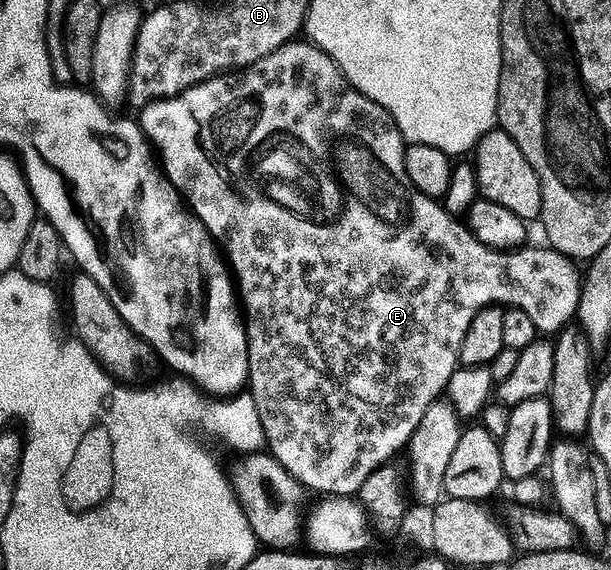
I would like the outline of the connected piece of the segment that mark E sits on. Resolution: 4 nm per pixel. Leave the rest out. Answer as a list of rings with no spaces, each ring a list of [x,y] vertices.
[[[309,42],[300,43],[286,44],[282,49],[268,54],[266,58],[256,62],[250,68],[244,68],[241,71],[230,71],[221,76],[212,77],[211,80],[204,81],[202,84],[196,85],[194,88],[190,88],[170,100],[152,101],[146,108],[141,109],[140,123],[144,134],[150,139],[157,159],[160,161],[162,171],[166,173],[166,179],[178,191],[178,195],[182,197],[190,211],[198,217],[198,221],[210,231],[210,237],[213,238],[215,244],[224,253],[225,259],[232,269],[232,276],[236,281],[237,291],[240,293],[240,304],[244,309],[244,323],[246,325],[246,337],[248,338],[248,358],[250,359],[248,392],[249,395],[254,397],[256,410],[260,410],[269,455],[277,458],[280,466],[284,466],[284,470],[288,470],[288,474],[292,474],[292,478],[296,478],[302,483],[303,488],[311,493],[319,492],[319,497],[322,498],[354,498],[357,497],[360,486],[364,486],[364,482],[368,482],[368,478],[372,478],[372,474],[376,474],[376,470],[385,468],[387,464],[391,463],[395,459],[394,455],[397,452],[405,453],[407,451],[410,440],[416,434],[417,427],[420,426],[420,422],[424,419],[424,414],[447,391],[449,380],[454,372],[460,368],[462,343],[478,312],[495,306],[501,306],[505,309],[519,308],[528,314],[528,318],[532,318],[532,322],[536,322],[539,333],[548,334],[546,332],[552,332],[552,334],[558,334],[575,323],[584,280],[580,272],[578,276],[579,265],[575,261],[570,260],[567,256],[562,256],[549,247],[543,246],[543,248],[534,249],[530,248],[531,246],[526,246],[521,250],[499,250],[484,246],[471,234],[469,227],[451,216],[439,201],[433,200],[431,196],[425,196],[420,190],[416,190],[412,186],[412,180],[408,178],[408,170],[404,170],[404,158],[408,147],[407,141],[402,139],[402,132],[394,125],[394,119],[391,118],[390,113],[384,111],[375,100],[369,100],[362,92],[357,92],[350,85],[345,74],[338,69],[337,62],[328,53],[321,52],[315,44]]]

